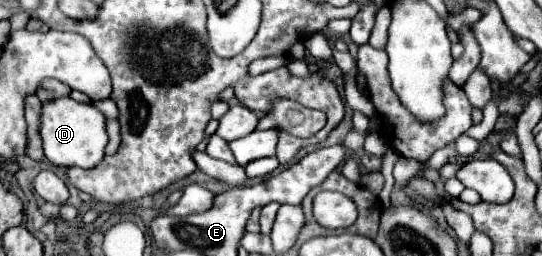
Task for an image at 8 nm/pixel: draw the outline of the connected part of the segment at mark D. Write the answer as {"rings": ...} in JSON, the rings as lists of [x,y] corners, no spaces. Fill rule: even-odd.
{"rings":[[[70,97],[42,103],[40,137],[44,141],[46,159],[58,167],[76,167],[78,165],[82,169],[90,169],[102,161],[104,147],[108,143],[104,115],[90,103],[88,105],[76,103]]]}

